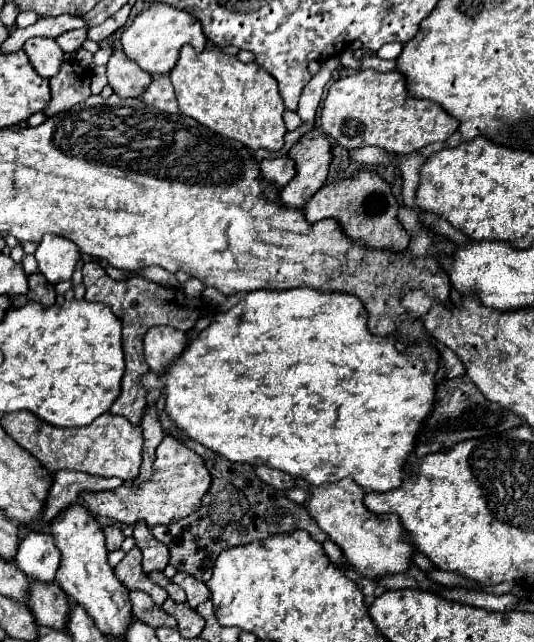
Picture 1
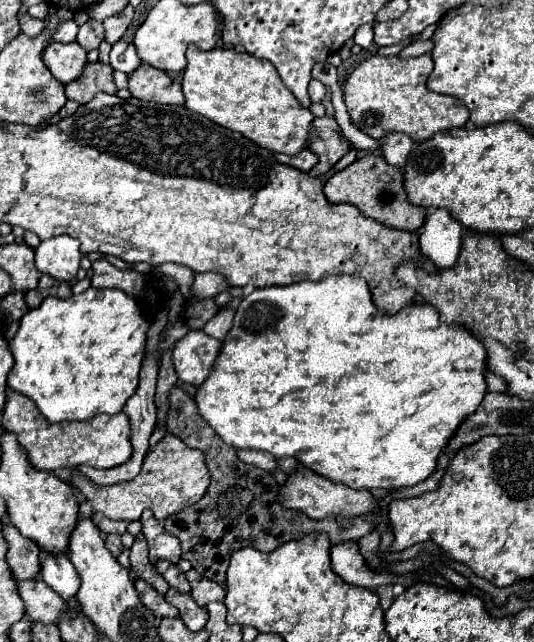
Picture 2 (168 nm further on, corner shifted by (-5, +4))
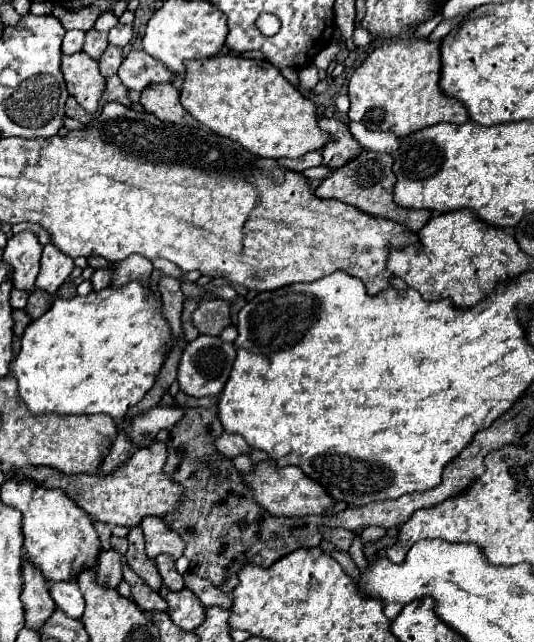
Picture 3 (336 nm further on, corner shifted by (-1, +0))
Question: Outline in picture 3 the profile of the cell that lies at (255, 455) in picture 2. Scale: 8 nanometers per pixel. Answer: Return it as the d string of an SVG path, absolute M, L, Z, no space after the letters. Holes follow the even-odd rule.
M223 432L217 440L215 440L215 448L217 452L221 452L223 456L237 456L237 454L249 454L249 444L239 436L239 434L229 434L229 432Z

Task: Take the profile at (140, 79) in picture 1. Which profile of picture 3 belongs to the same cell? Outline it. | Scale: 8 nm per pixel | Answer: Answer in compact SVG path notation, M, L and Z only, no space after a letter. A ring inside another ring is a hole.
M171 82L149 86L141 94L141 104L145 106L147 112L159 116L159 120L165 120L169 124L181 124L181 126L191 126L191 128L201 126L197 120L191 118L191 114L185 108L181 108L179 90Z

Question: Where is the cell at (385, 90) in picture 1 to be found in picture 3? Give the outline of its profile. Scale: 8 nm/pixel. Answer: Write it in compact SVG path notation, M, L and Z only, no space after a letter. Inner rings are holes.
M395 38L373 50L349 80L349 118L367 130L383 130L397 136L409 136L437 122L467 122L467 108L439 88L439 46L429 38Z

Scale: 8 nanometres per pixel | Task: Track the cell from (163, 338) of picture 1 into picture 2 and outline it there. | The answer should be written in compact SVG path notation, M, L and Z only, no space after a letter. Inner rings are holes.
M189 330L181 340L177 340L171 350L177 378L187 384L199 386L207 378L219 354L217 344L221 342L203 334L201 330Z

